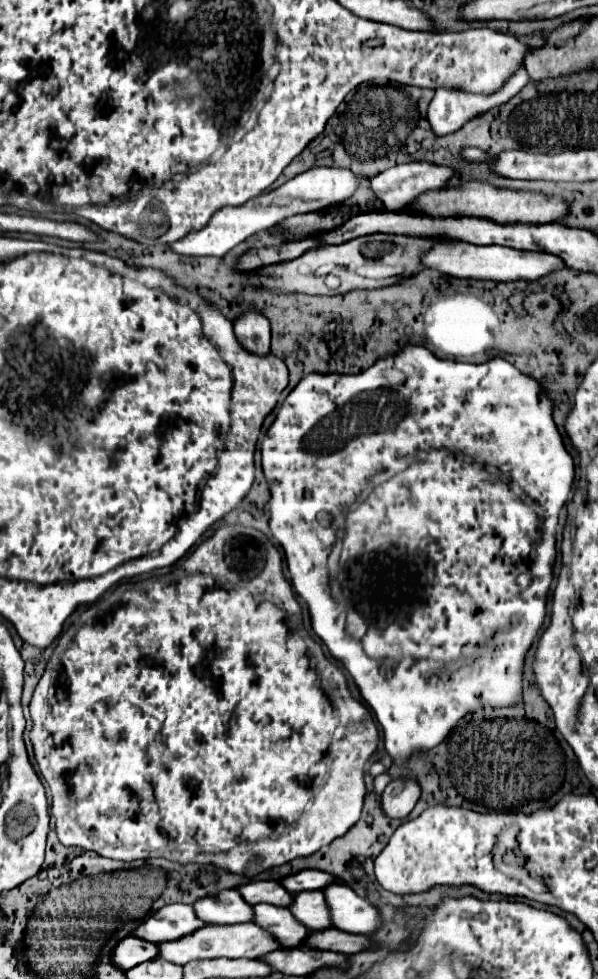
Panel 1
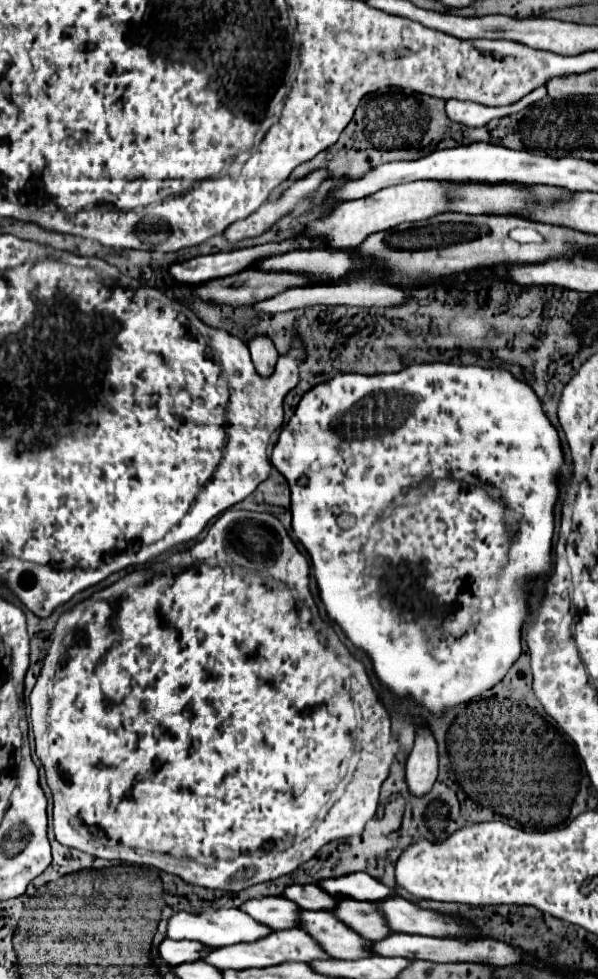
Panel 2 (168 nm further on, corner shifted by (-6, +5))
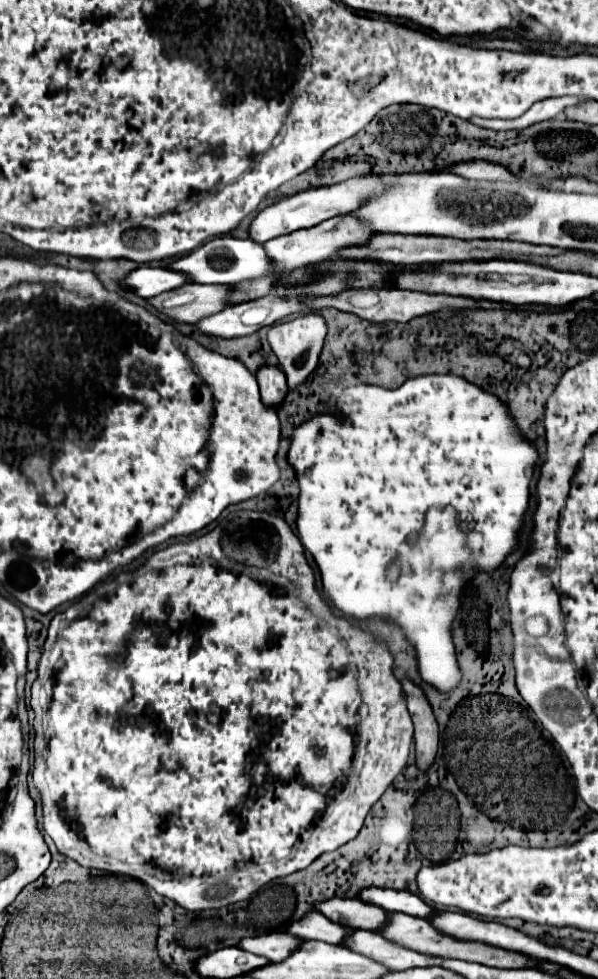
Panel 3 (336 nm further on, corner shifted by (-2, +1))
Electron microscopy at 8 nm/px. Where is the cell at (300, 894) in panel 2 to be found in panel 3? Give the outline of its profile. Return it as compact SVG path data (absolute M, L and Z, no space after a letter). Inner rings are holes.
M326 899L314 903L314 909L326 915L328 919L334 919L336 923L346 923L352 929L368 929L378 931L386 919L388 913L382 907L358 901L358 899Z

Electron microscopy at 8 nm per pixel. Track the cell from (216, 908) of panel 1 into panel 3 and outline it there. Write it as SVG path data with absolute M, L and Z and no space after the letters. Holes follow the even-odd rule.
M308 911L298 921L290 921L284 931L300 939L318 939L332 945L340 945L342 937L350 933L350 927L334 923L318 911Z

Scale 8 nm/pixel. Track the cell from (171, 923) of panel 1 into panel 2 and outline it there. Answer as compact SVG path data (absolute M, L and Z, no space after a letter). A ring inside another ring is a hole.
M218 909L218 911L202 913L202 915L180 911L168 921L170 939L192 939L192 941L206 943L210 947L222 947L222 945L234 945L234 943L254 943L262 937L268 937L270 933L272 933L270 927L258 923L256 919L250 919L250 915L240 909Z

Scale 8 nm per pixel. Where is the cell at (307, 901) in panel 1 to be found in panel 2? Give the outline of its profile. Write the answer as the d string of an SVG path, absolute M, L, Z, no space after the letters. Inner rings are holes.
M340 899L338 911L330 911L338 919L342 919L348 927L354 927L360 935L366 935L370 941L380 941L386 939L386 935L394 933L384 915L378 911L376 903L366 903L366 901L356 901L356 899Z

